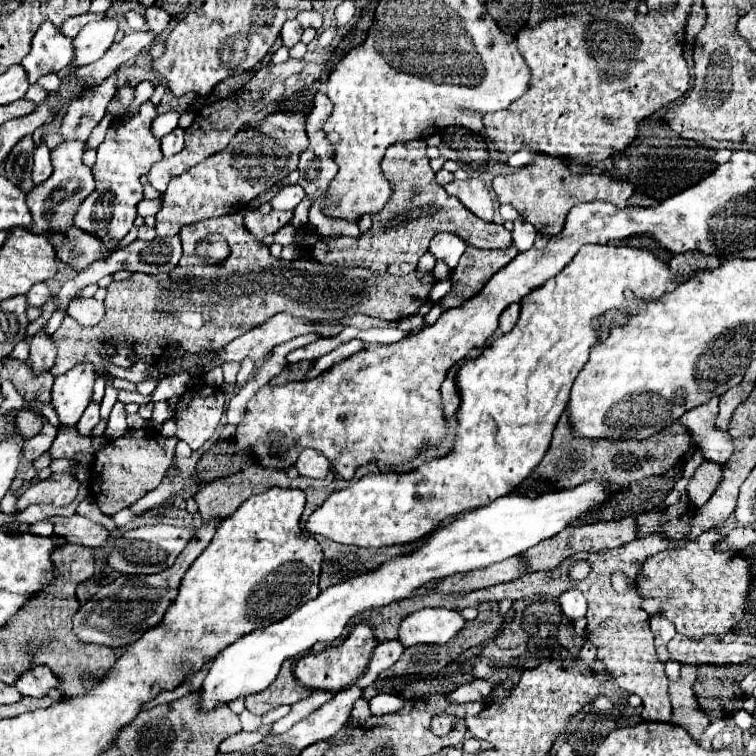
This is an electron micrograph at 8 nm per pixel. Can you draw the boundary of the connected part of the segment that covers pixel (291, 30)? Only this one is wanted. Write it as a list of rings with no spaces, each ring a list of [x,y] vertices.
[[[297,19],[287,21],[287,23],[283,25],[283,29],[281,29],[283,45],[285,45],[287,49],[291,49],[295,43],[299,43],[299,41],[301,41],[301,35],[303,35],[303,27],[299,25],[299,21],[297,21]]]

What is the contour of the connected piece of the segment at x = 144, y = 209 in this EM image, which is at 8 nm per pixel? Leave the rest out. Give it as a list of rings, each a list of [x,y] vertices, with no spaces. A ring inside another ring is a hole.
[[[161,197],[159,199],[142,199],[139,203],[139,215],[147,217],[147,215],[157,215],[157,211],[161,209]]]

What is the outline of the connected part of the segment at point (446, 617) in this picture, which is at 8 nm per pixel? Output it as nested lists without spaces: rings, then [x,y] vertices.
[[[427,607],[411,613],[401,621],[399,641],[405,647],[417,643],[447,643],[453,635],[457,635],[465,625],[465,619],[455,609],[439,609]]]

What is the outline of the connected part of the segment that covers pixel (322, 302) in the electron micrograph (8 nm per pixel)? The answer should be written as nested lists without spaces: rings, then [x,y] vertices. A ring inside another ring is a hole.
[[[233,213],[233,215],[223,215],[223,217],[217,217],[217,219],[205,219],[205,221],[199,221],[199,223],[193,223],[191,227],[183,227],[181,229],[181,233],[179,233],[179,237],[181,237],[181,241],[183,241],[183,257],[181,257],[181,261],[169,271],[169,273],[159,273],[159,275],[147,275],[147,273],[133,273],[129,279],[125,279],[125,281],[113,281],[109,287],[107,287],[107,297],[105,297],[105,315],[103,315],[103,319],[101,319],[101,323],[97,323],[95,327],[81,327],[75,319],[71,319],[71,317],[65,317],[63,319],[63,323],[61,323],[61,327],[53,333],[53,337],[55,337],[55,341],[57,341],[57,349],[59,349],[59,353],[57,353],[57,359],[55,359],[55,365],[53,365],[53,375],[61,375],[61,373],[65,373],[65,371],[69,371],[73,365],[79,365],[79,363],[85,363],[85,361],[91,361],[93,365],[95,365],[95,371],[97,373],[101,373],[101,371],[105,371],[105,367],[103,367],[103,357],[105,355],[109,355],[109,349],[111,349],[111,361],[115,363],[115,365],[119,365],[119,367],[131,367],[133,363],[137,363],[137,359],[141,359],[141,355],[145,355],[149,361],[153,361],[153,359],[157,359],[169,345],[171,347],[181,347],[181,349],[185,349],[185,351],[191,351],[191,353],[197,353],[197,351],[201,351],[201,349],[219,349],[219,347],[223,347],[223,345],[227,345],[229,341],[233,341],[235,337],[239,337],[239,335],[243,335],[243,333],[247,333],[249,329],[253,329],[253,327],[257,327],[257,325],[261,325],[261,323],[265,323],[267,319],[271,319],[273,315],[277,315],[277,313],[289,313],[289,315],[293,315],[293,317],[303,317],[303,319],[309,319],[309,321],[339,321],[339,319],[343,319],[343,317],[351,317],[351,315],[355,315],[355,313],[365,313],[365,315],[373,315],[373,317],[381,317],[381,319],[385,319],[385,321],[397,321],[397,319],[401,319],[401,317],[407,317],[407,315],[415,315],[417,311],[419,311],[419,307],[421,305],[425,305],[427,301],[429,301],[429,293],[431,293],[431,287],[433,287],[433,283],[437,283],[437,279],[435,279],[435,273],[433,271],[427,271],[427,273],[421,273],[421,271],[413,271],[413,273],[409,273],[409,275],[405,275],[405,277],[373,277],[373,271],[371,269],[367,269],[367,267],[341,267],[341,265],[311,265],[311,269],[309,271],[301,271],[299,267],[295,267],[291,261],[285,261],[285,259],[275,259],[271,253],[269,253],[269,249],[267,249],[267,245],[263,245],[261,241],[257,241],[253,235],[249,235],[247,233],[247,229],[243,227],[243,219],[241,219],[241,213]],[[209,235],[221,235],[221,237],[225,237],[225,241],[227,241],[227,245],[229,245],[229,257],[223,261],[223,263],[219,263],[219,265],[209,265],[209,263],[205,263],[205,261],[199,261],[199,259],[203,259],[203,257],[199,257],[197,253],[195,253],[195,249],[197,249],[197,243],[199,241],[203,241],[205,237],[209,237]]]

